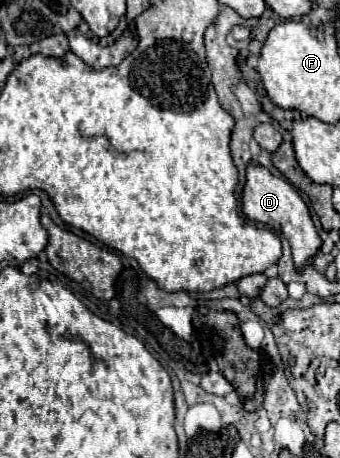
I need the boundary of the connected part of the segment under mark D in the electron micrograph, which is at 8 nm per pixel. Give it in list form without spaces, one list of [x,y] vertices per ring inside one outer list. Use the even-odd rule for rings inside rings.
[[[256,163],[248,165],[246,185],[244,185],[244,193],[242,193],[242,211],[250,221],[266,223],[288,239],[288,243],[292,247],[294,265],[298,271],[302,271],[322,247],[322,239],[314,227],[310,211],[308,211],[306,203],[302,201],[302,197],[296,193],[296,189],[286,179],[274,177],[268,169],[264,169]]]

